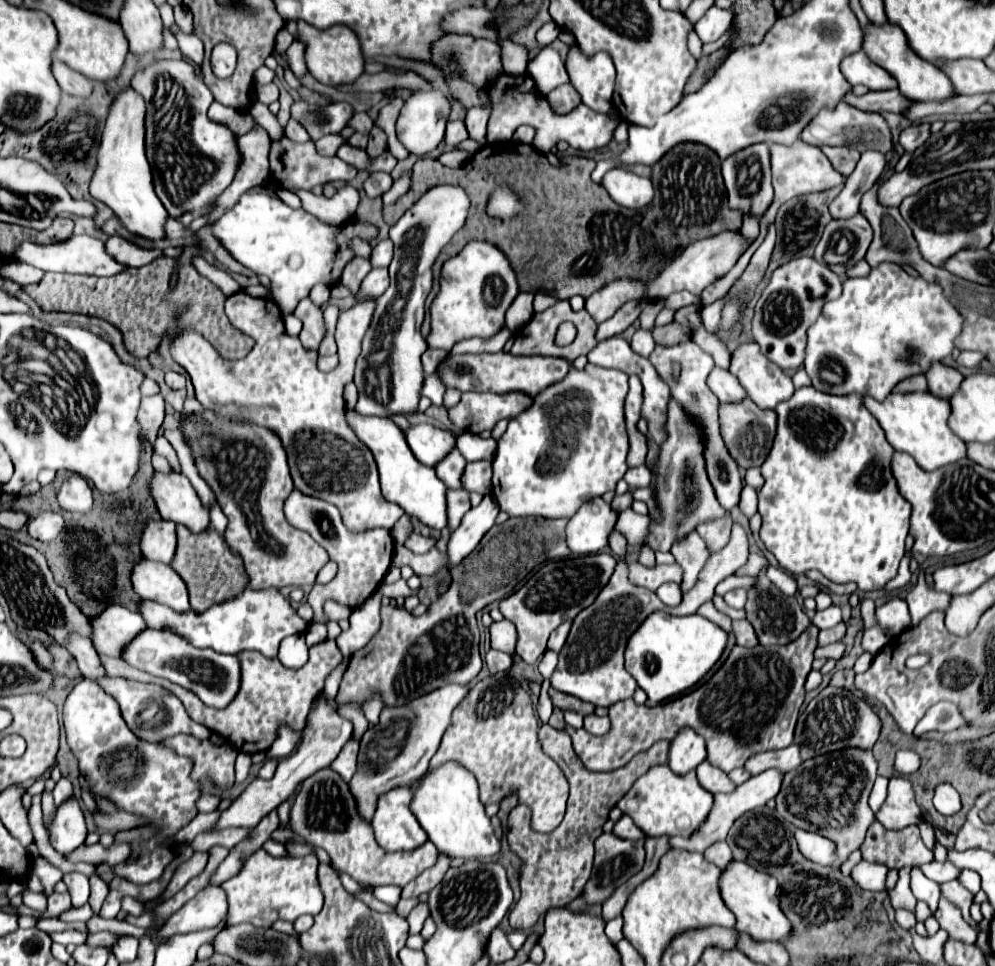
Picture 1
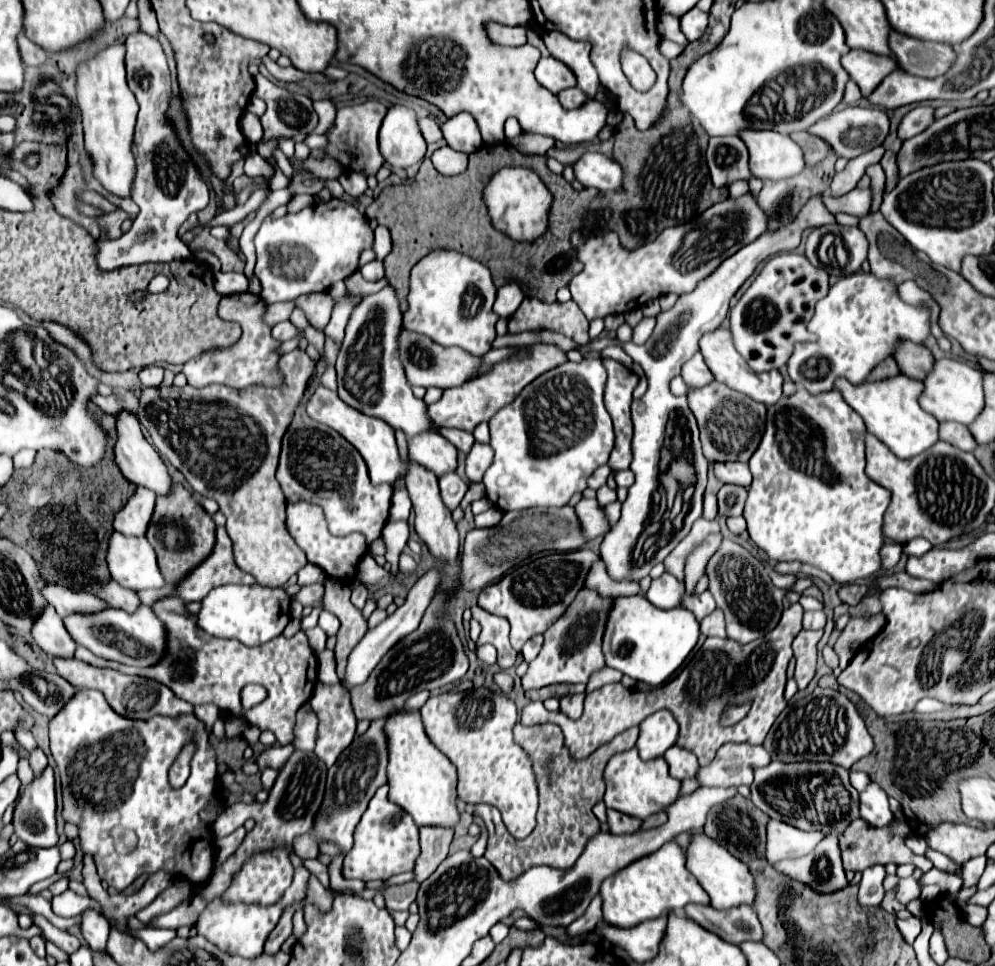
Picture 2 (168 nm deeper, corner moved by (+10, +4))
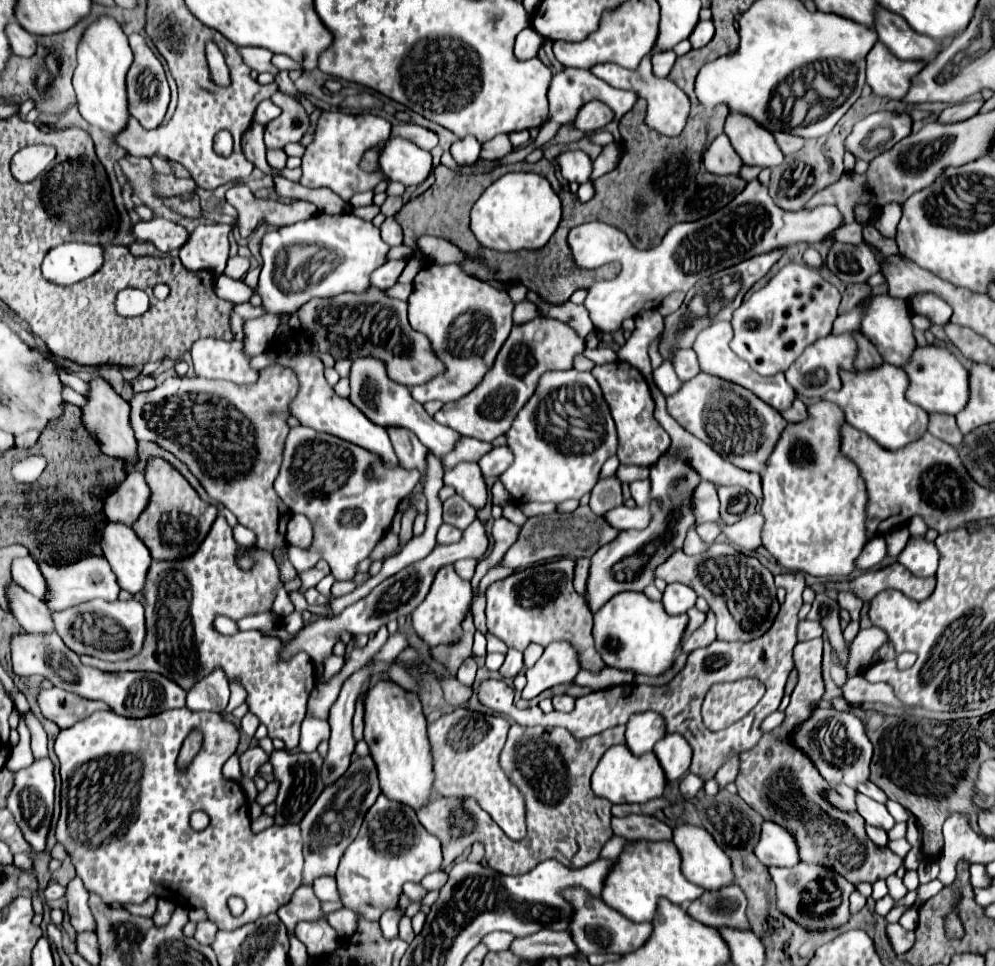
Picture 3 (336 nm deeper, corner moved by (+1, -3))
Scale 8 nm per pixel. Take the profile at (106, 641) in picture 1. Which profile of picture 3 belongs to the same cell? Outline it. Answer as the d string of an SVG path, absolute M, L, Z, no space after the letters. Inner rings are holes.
M25 556L25 558L17 558L13 560L13 580L25 588L29 594L45 600L47 594L49 594L49 586L47 586L47 580L45 576L41 574L37 562L31 558L31 556Z

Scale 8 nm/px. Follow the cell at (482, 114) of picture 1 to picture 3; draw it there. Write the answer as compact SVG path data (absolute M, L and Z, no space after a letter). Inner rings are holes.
M465 136L451 146L451 154L459 164L475 164L479 160L479 142L475 136Z

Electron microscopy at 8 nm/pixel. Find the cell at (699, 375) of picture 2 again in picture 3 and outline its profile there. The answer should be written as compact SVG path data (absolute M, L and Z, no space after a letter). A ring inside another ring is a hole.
M681 350L681 352L675 352L673 356L673 368L677 372L677 376L685 382L685 380L691 380L695 378L701 368L699 368L699 360L697 360L697 354L693 350Z

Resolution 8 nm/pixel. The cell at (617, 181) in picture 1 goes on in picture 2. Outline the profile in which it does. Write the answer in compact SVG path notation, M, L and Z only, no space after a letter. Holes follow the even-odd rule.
M584 153L572 163L574 179L584 187L596 187L600 191L616 191L622 187L622 169L610 157L602 153Z

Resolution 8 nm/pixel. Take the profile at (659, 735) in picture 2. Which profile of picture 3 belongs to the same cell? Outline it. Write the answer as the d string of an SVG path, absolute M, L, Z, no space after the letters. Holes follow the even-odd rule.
M641 712L631 716L627 724L627 746L635 756L653 752L655 744L665 738L665 720L657 712Z

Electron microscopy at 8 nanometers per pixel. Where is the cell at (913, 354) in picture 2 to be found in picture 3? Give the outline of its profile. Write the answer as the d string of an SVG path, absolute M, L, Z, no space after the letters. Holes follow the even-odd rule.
M881 294L881 296L873 296L873 300L867 306L867 314L861 322L863 336L867 336L877 346L877 350L881 352L887 364L893 364L897 368L905 368L911 362L913 352L917 350L917 342L915 342L913 326L909 318L911 318L911 310L905 300L897 300L897 298Z

